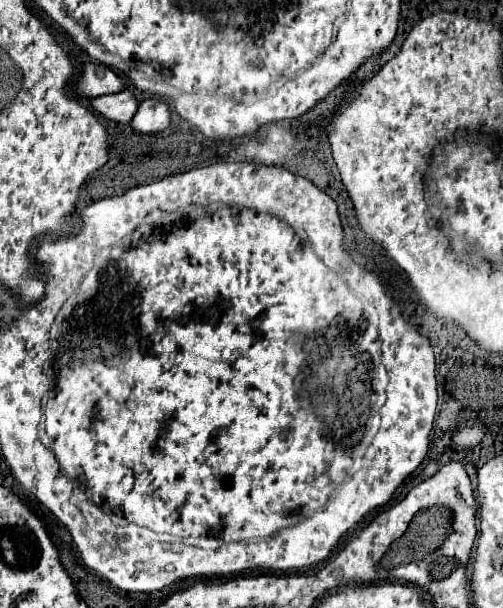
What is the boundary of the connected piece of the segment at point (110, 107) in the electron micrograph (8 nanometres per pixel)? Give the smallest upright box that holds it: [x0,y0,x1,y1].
[90,91,138,123]

